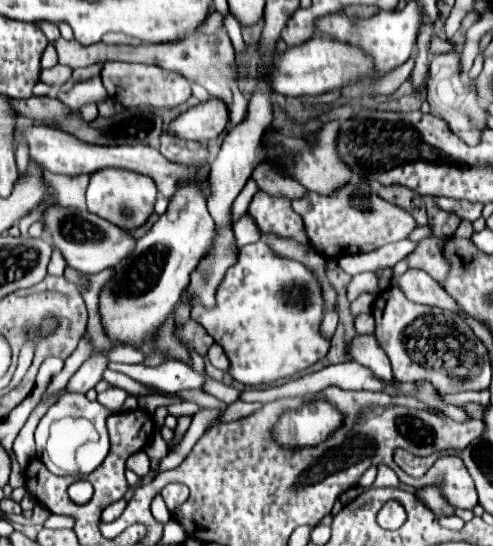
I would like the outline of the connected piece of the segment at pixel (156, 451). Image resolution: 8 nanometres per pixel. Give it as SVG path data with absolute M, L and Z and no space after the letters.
M154 434L154 438L150 440L150 444L148 444L144 450L146 450L148 456L150 456L150 466L152 466L152 470L156 468L156 464L160 462L160 458L164 458L164 456L168 454L168 446L166 446L166 442L160 438L160 434Z

